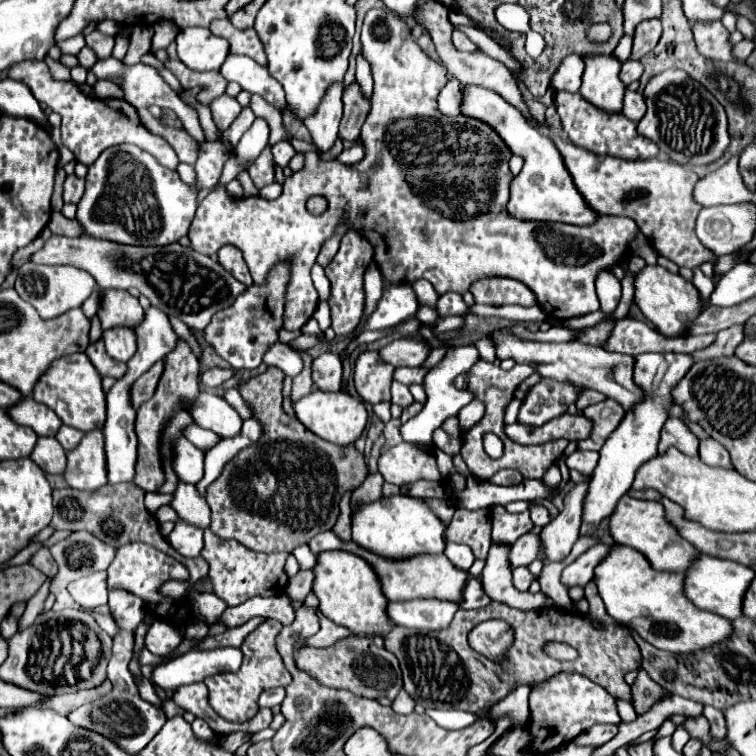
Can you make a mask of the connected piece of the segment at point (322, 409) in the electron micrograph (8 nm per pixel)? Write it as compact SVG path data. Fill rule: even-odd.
M314 390L308 396L294 402L294 412L296 412L298 420L310 432L314 432L316 436L320 436L320 438L324 438L324 440L328 440L332 444L338 444L338 446L354 444L362 436L362 432L366 428L366 422L368 422L368 412L366 412L364 402L350 396L348 392L326 394L322 390Z

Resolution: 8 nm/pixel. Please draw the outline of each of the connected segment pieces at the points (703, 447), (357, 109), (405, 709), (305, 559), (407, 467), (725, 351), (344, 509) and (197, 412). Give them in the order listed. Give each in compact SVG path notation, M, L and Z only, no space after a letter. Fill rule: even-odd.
M712 438L708 440L700 440L700 458L708 464L708 466L720 466L720 468L734 468L730 454Z
M352 82L344 88L342 102L344 102L344 116L340 122L340 140L356 142L360 138L360 128L370 112L370 98L362 94L358 82Z
M400 692L396 696L396 700L392 702L392 708L398 712L398 714L410 714L414 710L414 700L408 696L408 692Z
M298 546L294 552L292 552L300 564L300 570L306 570L306 568L312 568L316 564L316 556L312 554L312 550L308 546Z
M402 442L384 452L378 460L378 470L386 482L396 486L414 484L422 478L434 482L442 480L434 454L408 442Z
M742 324L732 326L732 328L726 328L726 330L720 330L716 334L716 340L710 346L706 346L702 350L696 350L690 356L694 358L694 362L712 360L712 358L718 358L718 356L732 356L736 352L736 348L744 340L744 332L742 330L744 330Z
M350 494L344 496L344 500L340 502L340 520L336 522L336 526L332 528L332 532L344 542L350 542Z
M202 392L194 404L184 406L194 416L194 422L206 430L212 430L214 434L222 438L238 436L242 430L242 418L240 414L220 396L214 396L210 392Z

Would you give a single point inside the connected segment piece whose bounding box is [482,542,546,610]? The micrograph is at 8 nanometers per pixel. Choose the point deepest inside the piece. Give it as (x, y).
(497, 579)

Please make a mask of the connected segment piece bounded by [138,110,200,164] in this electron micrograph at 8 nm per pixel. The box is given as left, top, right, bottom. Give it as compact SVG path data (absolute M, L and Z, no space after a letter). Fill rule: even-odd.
M140 110L140 120L144 122L144 126L148 126L150 132L156 132L158 136L166 138L168 144L176 150L180 162L196 162L198 160L198 152L200 152L200 142L194 140L184 128L172 128L162 124L160 120L156 120L148 110Z

